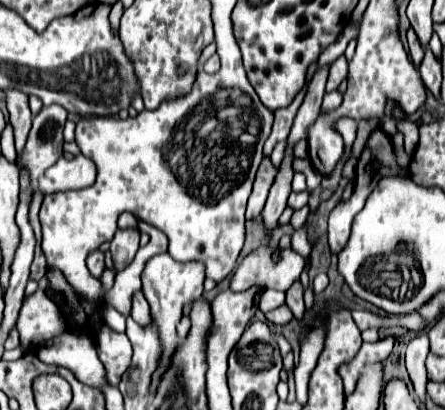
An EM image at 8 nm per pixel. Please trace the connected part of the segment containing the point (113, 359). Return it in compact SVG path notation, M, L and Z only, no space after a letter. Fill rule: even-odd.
M107 325L101 327L101 331L97 331L97 353L107 369L109 385L117 387L121 375L127 371L131 363L131 353L133 353L127 335L115 333Z

